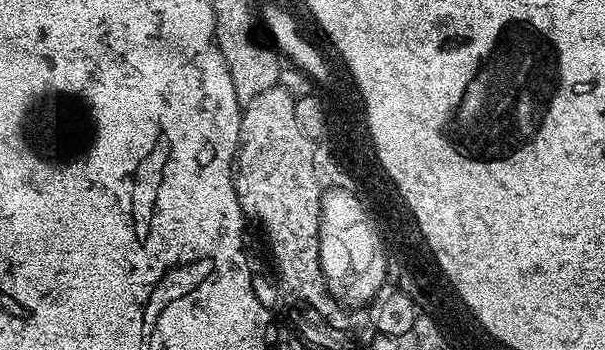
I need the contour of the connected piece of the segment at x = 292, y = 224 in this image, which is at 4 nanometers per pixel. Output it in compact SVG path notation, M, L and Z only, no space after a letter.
M271 92L256 98L251 109L242 109L240 114L240 144L236 150L239 158L238 170L238 200L244 206L244 211L260 224L260 232L266 239L271 239L272 249L276 249L276 265L280 265L280 282L278 287L260 285L260 297L268 301L268 305L285 305L286 303L307 303L316 305L324 317L332 317L336 325L344 325L344 329L356 329L356 325L364 325L364 317L360 313L340 313L336 309L336 300L327 289L323 269L316 269L319 259L317 222L317 192L322 180L321 174L316 174L317 149L301 136L292 114L292 104L284 93Z

